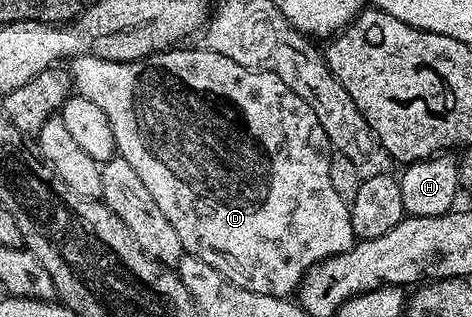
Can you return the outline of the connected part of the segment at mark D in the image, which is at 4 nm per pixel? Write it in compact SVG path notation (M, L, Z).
M174 46L166 52L155 52L152 56L145 56L139 60L111 60L107 61L98 56L74 56L72 59L71 68L71 84L75 89L76 95L84 96L87 102L95 102L95 106L99 106L99 110L103 110L103 114L107 114L107 118L111 122L111 130L115 134L115 142L117 143L117 152L127 162L131 162L131 170L135 170L135 174L139 174L139 178L143 182L143 186L147 186L147 190L151 190L151 198L155 198L155 203L158 204L159 210L163 210L163 218L167 218L167 222L171 222L171 226L175 226L175 234L179 234L179 238L183 242L185 252L188 255L199 258L203 262L207 262L207 266L215 266L215 270L219 270L219 274L223 274L235 286L239 286L243 290L251 290L255 294L267 294L268 296L279 296L289 298L296 293L298 286L301 285L301 279L309 273L309 269L315 264L319 264L332 256L343 254L351 244L351 233L349 230L349 210L341 203L339 194L335 194L331 190L331 178L327 178L327 141L325 131L317 127L317 119L315 114L309 110L306 104L302 104L300 98L293 95L290 88L285 87L282 80L278 80L275 74L270 72L255 72L247 70L238 64L230 64L225 56L216 54L207 54L204 47L185 48L189 46Z

